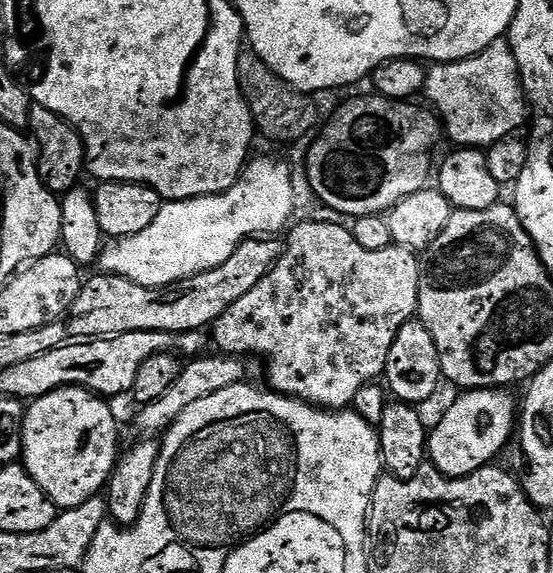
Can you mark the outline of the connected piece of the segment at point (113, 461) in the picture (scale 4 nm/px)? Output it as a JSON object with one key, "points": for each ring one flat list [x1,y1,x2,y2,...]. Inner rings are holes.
{"points":[[57,388,26,407,21,460,59,510,83,506,109,483,119,459,117,420,109,404,86,388]]}

